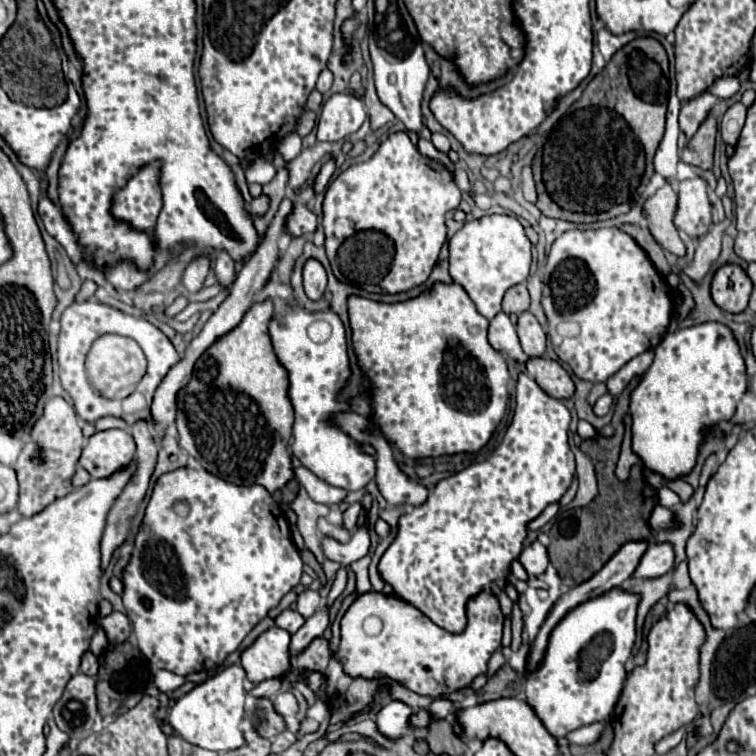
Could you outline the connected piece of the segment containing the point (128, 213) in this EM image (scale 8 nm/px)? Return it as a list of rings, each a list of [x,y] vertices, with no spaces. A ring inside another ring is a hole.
[[[154,161],[152,165],[140,169],[120,191],[114,195],[112,215],[130,223],[134,229],[152,231],[156,217],[162,209],[162,195],[158,189],[158,167],[160,163]]]

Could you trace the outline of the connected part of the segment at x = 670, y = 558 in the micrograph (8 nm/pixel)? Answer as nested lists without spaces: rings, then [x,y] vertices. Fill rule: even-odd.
[[[652,543],[642,555],[634,577],[660,577],[674,567],[674,549],[670,543]]]

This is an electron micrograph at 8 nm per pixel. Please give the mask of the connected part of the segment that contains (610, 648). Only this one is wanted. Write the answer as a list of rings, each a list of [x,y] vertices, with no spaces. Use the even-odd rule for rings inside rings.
[[[614,587],[568,611],[550,633],[546,655],[542,663],[536,667],[536,671],[528,673],[524,691],[526,691],[528,705],[534,709],[538,719],[542,719],[550,735],[554,735],[556,739],[568,735],[578,727],[602,721],[612,713],[620,697],[622,685],[626,681],[624,663],[632,655],[632,647],[636,639],[636,607],[638,607],[638,595]]]

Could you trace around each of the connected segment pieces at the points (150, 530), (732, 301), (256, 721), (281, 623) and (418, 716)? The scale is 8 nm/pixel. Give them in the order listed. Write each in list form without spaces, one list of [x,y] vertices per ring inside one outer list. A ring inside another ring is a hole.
[[[180,467],[178,471],[160,475],[152,489],[142,525],[138,527],[132,557],[122,571],[122,583],[124,583],[122,601],[126,607],[126,615],[134,625],[138,649],[148,661],[153,672],[158,669],[166,669],[166,671],[172,671],[178,675],[188,675],[188,673],[198,673],[198,671],[212,671],[214,667],[222,665],[224,659],[232,651],[238,649],[242,639],[268,615],[268,611],[274,609],[280,603],[280,599],[292,587],[296,587],[300,583],[302,567],[304,567],[304,563],[300,559],[296,545],[292,543],[292,535],[290,535],[288,521],[284,517],[284,511],[280,509],[280,505],[272,499],[272,495],[264,487],[258,487],[258,485],[242,487],[242,485],[226,483],[224,479],[218,479],[216,475],[210,475],[206,469],[192,469],[192,467]]]
[[[724,265],[712,279],[712,299],[728,313],[742,313],[748,307],[752,281],[738,265]]]
[[[254,699],[254,705],[246,711],[246,717],[252,721],[258,735],[270,741],[274,741],[286,729],[284,719],[274,711],[270,699]]]
[[[284,609],[274,621],[278,627],[286,629],[288,633],[296,633],[304,625],[304,617],[298,615],[298,611],[294,611],[294,609]]]
[[[420,709],[414,713],[414,719],[410,719],[410,723],[414,723],[414,729],[428,727],[432,723],[432,713],[428,709]]]

